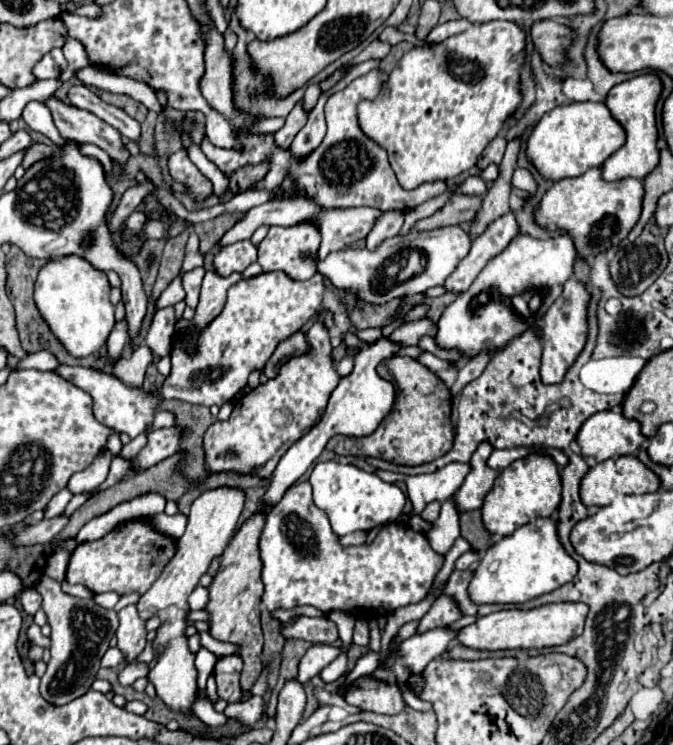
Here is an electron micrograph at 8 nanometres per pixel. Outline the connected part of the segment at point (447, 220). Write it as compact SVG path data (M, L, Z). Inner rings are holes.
M452 194L450 200L432 216L422 218L414 224L416 230L436 230L442 226L452 226L452 224L462 224L462 222L472 222L476 212L482 206L480 196L466 196L466 194Z

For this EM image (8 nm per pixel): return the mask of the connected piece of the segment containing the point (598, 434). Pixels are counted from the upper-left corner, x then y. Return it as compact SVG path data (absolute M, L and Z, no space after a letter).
M612 410L592 414L576 434L580 454L596 462L636 454L644 440L636 420L628 420Z

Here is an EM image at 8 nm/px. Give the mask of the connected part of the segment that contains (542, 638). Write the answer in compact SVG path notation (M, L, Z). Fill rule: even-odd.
M560 602L560 604L546 604L534 610L500 610L488 616L478 618L474 624L462 628L456 634L456 640L474 650L516 650L516 648L550 648L570 642L572 638L580 636L584 630L584 618L588 614L588 606L580 602Z

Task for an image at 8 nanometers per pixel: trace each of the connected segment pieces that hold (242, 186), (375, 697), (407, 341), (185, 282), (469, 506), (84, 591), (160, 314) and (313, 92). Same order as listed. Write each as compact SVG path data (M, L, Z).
M264 160L264 162L256 164L256 166L248 164L248 166L240 168L240 170L234 170L234 172L230 172L230 174L226 174L228 180L230 180L228 192L240 194L240 192L252 190L260 180L264 180L264 176L268 174L268 170L270 170L270 162Z
M368 676L356 680L356 686L348 694L346 702L378 714L398 714L404 708L398 686L384 686L384 682L380 682L380 686L372 686L372 682L368 682Z
M420 318L420 320L414 320L414 322L406 322L406 324L400 324L390 336L388 340L400 344L400 346L416 346L416 342L422 338L422 336L434 336L436 334L436 326L428 320L428 318Z
M194 268L182 274L182 286L186 290L186 304L196 304L196 293L199 293L201 289L202 276L205 272L204 268Z
M484 442L484 446L478 446L476 454L472 456L472 462L470 462L472 470L466 476L464 484L452 496L458 512L482 508L484 496L492 490L498 472L486 466L486 460L490 454L492 454L492 446L488 446L488 442Z
M62 582L62 590L70 596L76 596L76 598L92 598L92 592L86 586L72 586L68 582Z
M162 308L154 314L150 330L144 340L146 346L152 350L152 356L154 356L152 364L156 364L164 356L170 356L170 352L174 348L174 338L176 338L174 324L176 324L174 308Z
M310 84L310 86L306 88L306 92L304 92L302 108L304 108L306 112L312 112L312 110L314 110L314 106L316 106L316 102L318 102L318 98L320 98L320 94L322 94L320 84Z

